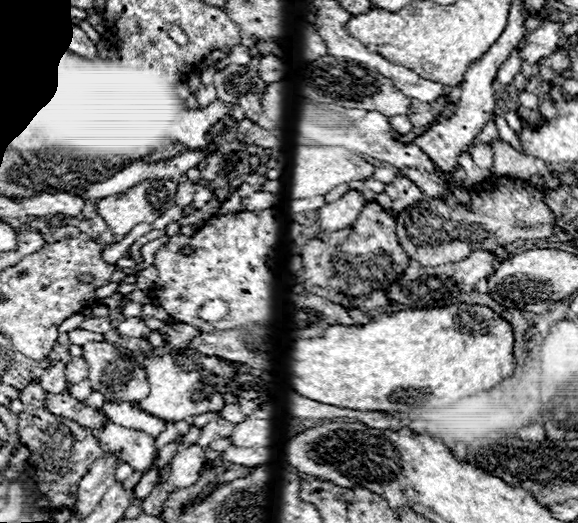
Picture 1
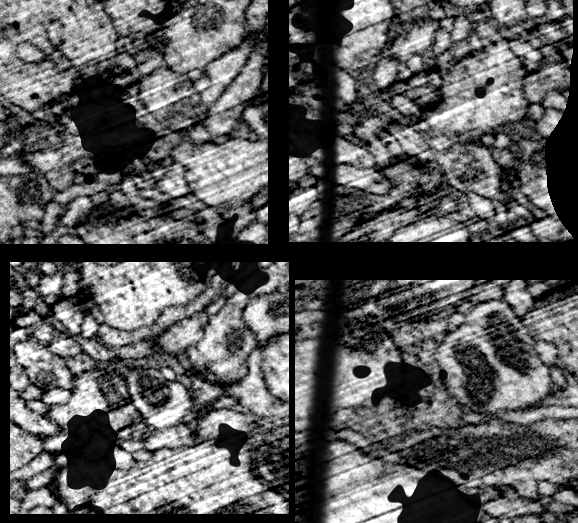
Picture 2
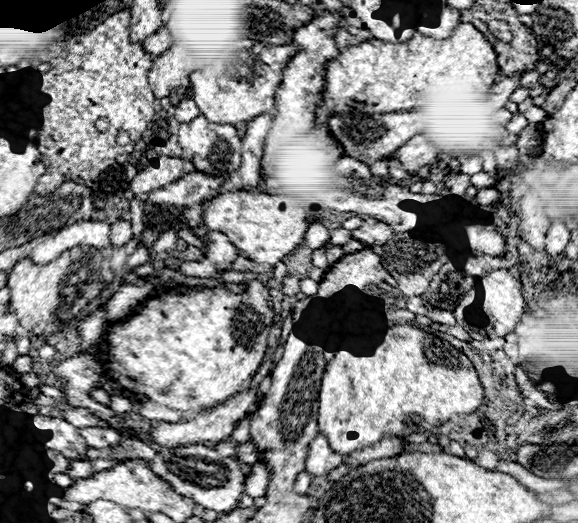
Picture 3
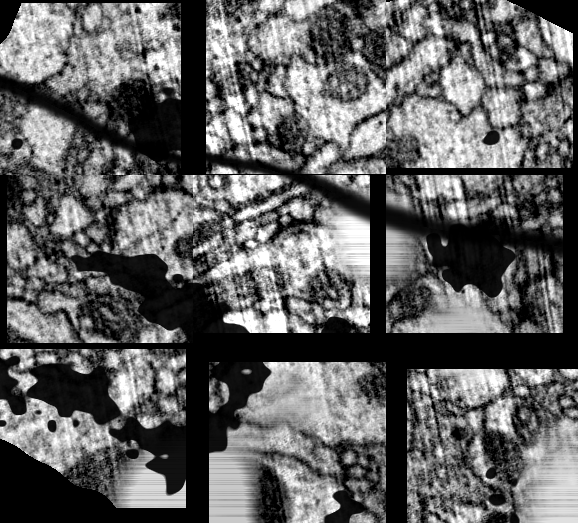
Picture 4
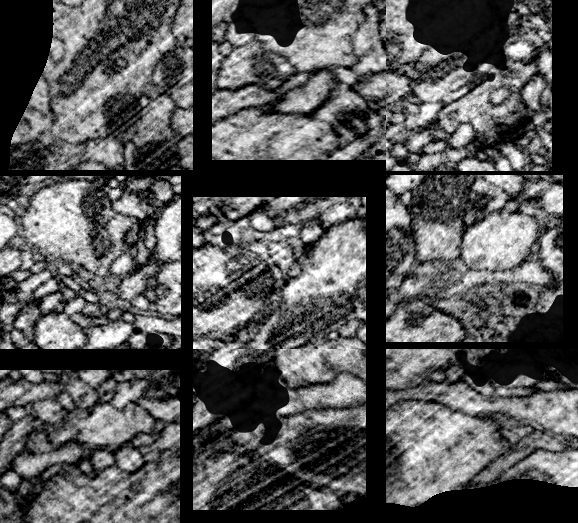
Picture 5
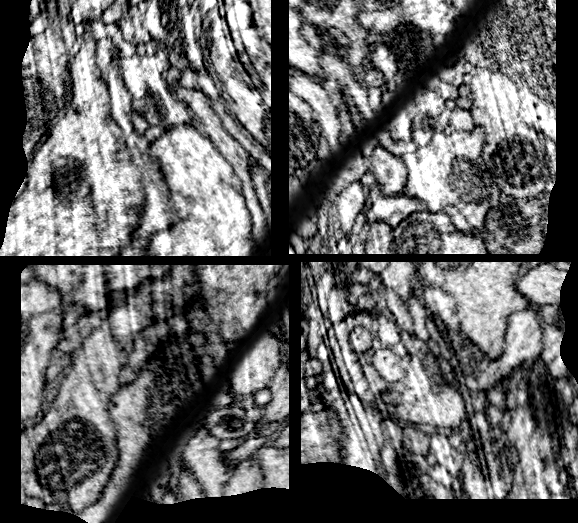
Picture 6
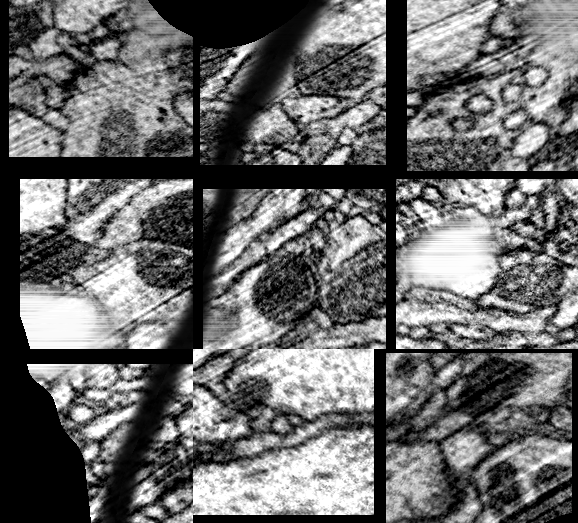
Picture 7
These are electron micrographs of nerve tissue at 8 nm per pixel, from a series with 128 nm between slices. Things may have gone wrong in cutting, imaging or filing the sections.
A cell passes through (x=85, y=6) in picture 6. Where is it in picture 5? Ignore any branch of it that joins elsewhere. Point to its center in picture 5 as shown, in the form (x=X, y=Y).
(x=130, y=459)

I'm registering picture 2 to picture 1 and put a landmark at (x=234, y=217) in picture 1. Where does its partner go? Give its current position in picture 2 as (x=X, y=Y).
(x=118, y=215)

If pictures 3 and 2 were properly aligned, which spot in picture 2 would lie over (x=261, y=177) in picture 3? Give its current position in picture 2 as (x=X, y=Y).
(x=222, y=118)

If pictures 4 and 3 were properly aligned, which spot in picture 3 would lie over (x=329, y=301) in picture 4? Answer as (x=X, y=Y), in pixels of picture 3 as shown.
(x=390, y=305)

